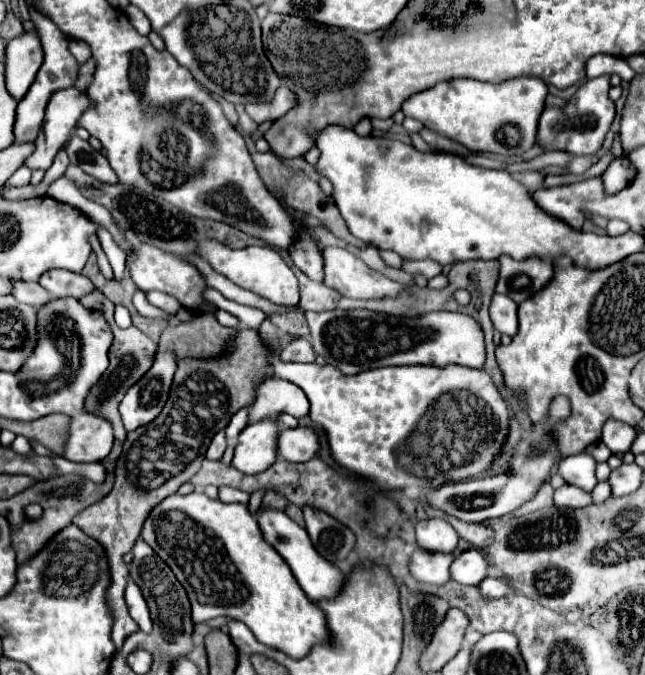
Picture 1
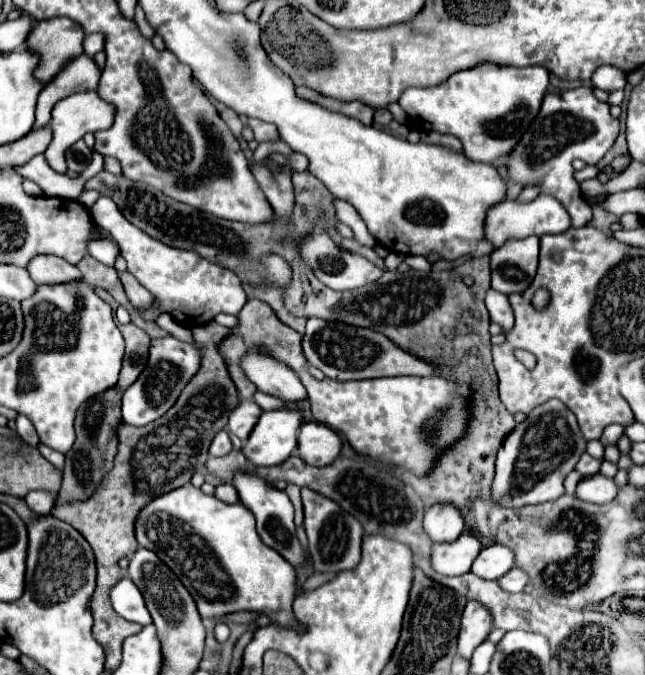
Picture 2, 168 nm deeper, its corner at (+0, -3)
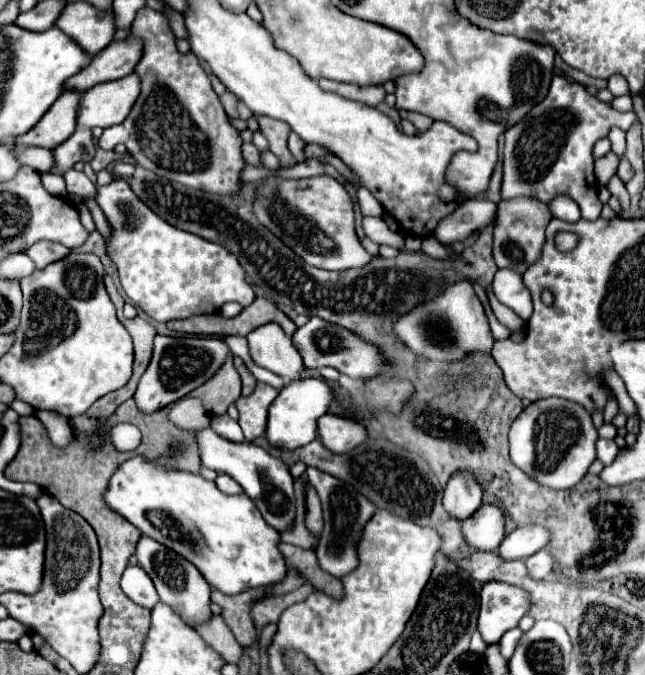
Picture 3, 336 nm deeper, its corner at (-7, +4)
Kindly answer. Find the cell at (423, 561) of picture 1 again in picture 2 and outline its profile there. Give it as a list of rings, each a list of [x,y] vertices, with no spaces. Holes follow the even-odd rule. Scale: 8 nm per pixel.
[[[466,532],[450,544],[434,544],[430,564],[438,574],[462,576],[470,572],[470,564],[474,562],[474,556],[478,556],[480,548],[480,540],[474,534]]]

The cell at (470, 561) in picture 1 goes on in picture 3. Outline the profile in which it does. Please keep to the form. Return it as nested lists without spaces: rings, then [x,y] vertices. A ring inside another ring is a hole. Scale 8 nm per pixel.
[[[525,525],[525,527],[517,527],[513,533],[509,533],[505,537],[505,541],[501,543],[501,547],[497,549],[497,553],[501,553],[501,557],[505,557],[507,561],[527,559],[533,553],[537,553],[539,549],[547,547],[549,541],[551,541],[551,531],[547,527]]]

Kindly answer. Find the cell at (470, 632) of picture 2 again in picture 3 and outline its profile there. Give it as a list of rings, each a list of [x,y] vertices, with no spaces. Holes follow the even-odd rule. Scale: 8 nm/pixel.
[[[489,581],[481,591],[479,631],[487,645],[497,643],[505,631],[517,627],[531,607],[531,595],[503,581]]]

